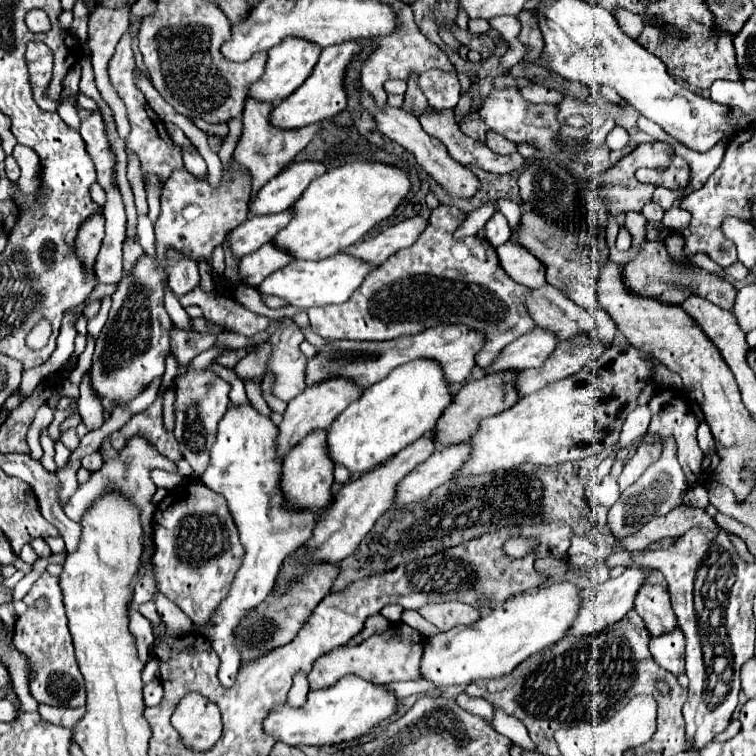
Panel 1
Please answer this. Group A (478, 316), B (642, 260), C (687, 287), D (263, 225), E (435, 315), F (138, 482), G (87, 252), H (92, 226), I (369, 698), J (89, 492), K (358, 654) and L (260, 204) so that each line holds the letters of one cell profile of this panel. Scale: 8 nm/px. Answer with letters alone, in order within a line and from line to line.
A E
B C
D
F J
G H
I
K
L

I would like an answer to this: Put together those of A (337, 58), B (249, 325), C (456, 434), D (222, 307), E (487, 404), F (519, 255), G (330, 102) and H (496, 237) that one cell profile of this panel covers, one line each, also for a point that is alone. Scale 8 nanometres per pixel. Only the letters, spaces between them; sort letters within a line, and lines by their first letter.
A G
B D
C E
F
H

